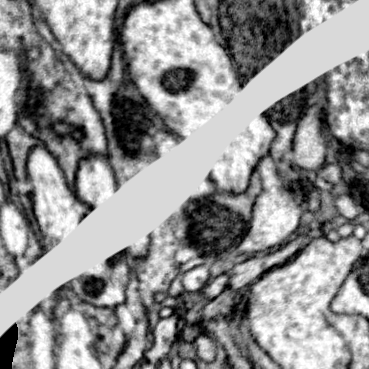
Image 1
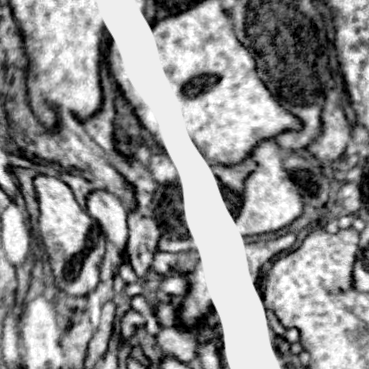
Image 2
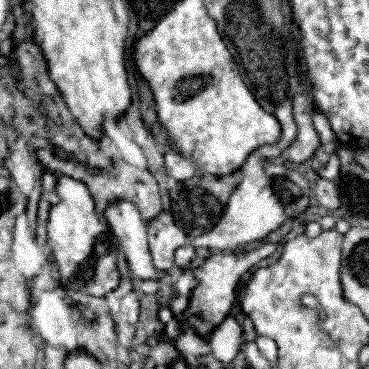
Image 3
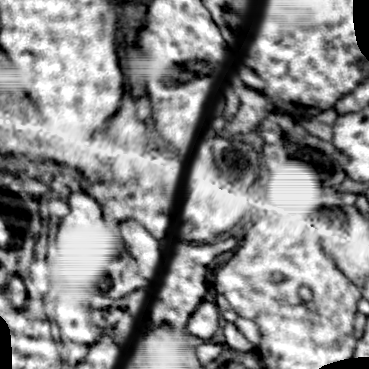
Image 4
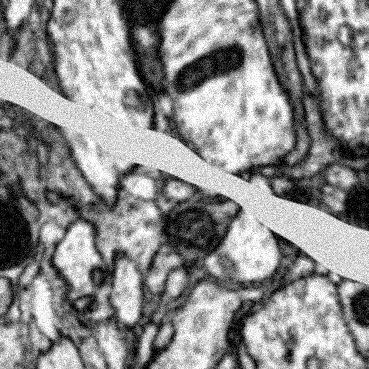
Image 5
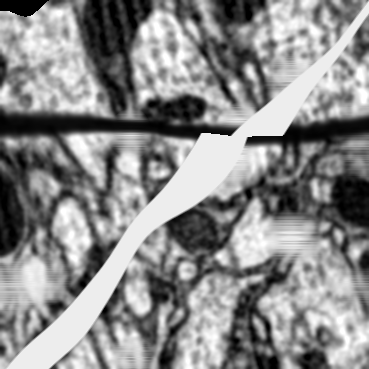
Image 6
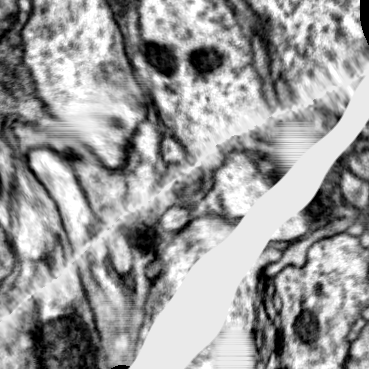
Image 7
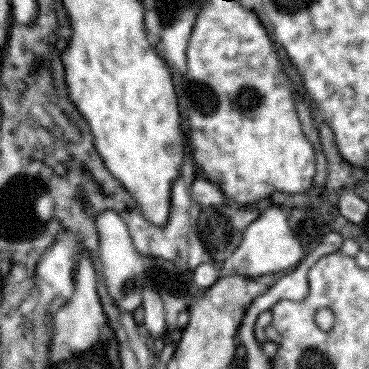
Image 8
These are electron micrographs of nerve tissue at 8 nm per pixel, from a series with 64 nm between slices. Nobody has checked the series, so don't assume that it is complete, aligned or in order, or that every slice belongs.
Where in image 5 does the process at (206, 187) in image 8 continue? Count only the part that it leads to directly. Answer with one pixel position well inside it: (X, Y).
(179, 191)

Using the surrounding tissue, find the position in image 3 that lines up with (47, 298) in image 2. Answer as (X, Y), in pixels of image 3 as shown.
(59, 296)

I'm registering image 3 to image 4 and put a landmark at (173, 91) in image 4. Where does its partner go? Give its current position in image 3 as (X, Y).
(182, 103)

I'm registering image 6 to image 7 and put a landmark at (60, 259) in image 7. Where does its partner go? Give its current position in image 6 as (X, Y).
(60, 286)

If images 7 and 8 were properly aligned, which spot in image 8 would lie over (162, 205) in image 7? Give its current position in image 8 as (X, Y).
(193, 260)

